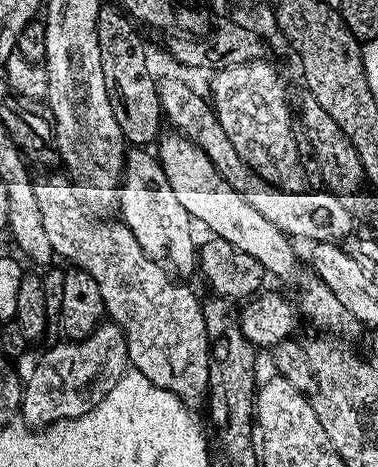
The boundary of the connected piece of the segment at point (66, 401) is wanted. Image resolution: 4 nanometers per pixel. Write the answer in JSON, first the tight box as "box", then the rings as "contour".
{"box":[20,322,128,426],"contour":[[[103,322],[91,336],[61,343],[39,358],[38,365],[30,372],[30,381],[25,381],[20,416],[27,420],[23,420],[27,425],[49,426],[58,420],[75,420],[78,416],[88,414],[104,397],[110,395],[112,386],[116,386],[116,382],[120,382],[122,375],[128,371],[128,346],[116,323]]]}

